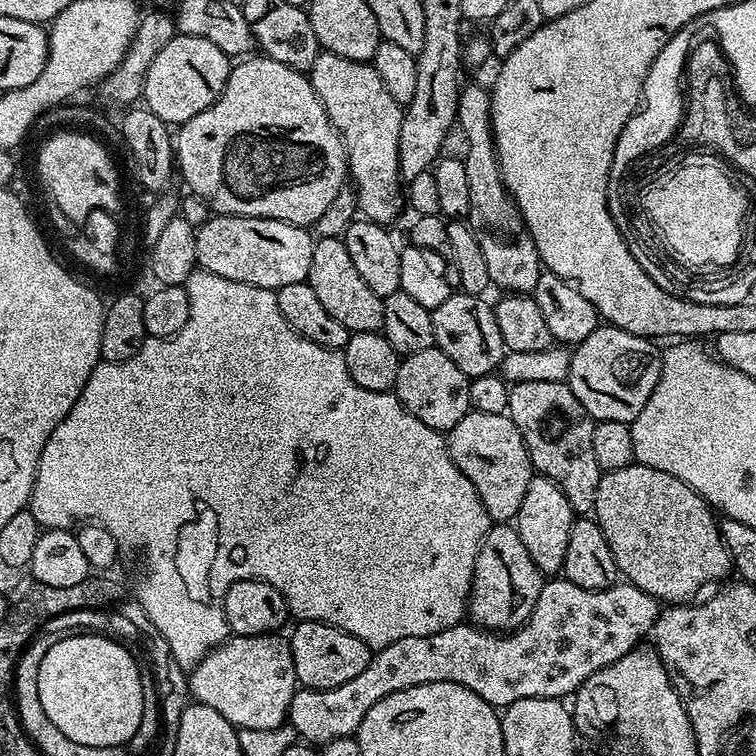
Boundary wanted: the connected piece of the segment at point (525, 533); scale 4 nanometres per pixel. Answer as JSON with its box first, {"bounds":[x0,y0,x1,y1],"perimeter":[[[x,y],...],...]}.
{"bounds":[514,474,574,574],"perimeter":[[[539,474],[533,475],[526,490],[526,498],[522,498],[522,506],[518,506],[514,527],[518,538],[522,538],[522,546],[526,546],[526,554],[534,558],[534,566],[538,566],[540,572],[556,574],[563,569],[566,542],[570,542],[573,519],[574,513],[570,502],[566,502],[566,494],[562,494],[559,486],[550,482],[550,478]]]}

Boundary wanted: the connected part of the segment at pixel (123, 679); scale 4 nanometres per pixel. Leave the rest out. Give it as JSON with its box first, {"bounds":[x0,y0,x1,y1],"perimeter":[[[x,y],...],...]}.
{"bounds":[38,634,142,746],"perimeter":[[[68,634],[45,654],[38,675],[42,707],[50,722],[73,742],[124,746],[132,741],[138,722],[142,722],[142,669],[120,644],[119,639],[108,634]]]}

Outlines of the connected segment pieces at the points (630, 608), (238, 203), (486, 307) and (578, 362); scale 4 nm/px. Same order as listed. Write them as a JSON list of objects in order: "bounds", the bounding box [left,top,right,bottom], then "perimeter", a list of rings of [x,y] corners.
[{"bounds":[287,578,661,746],"perimeter":[[[552,578],[542,586],[538,602],[521,628],[513,628],[507,634],[493,634],[471,622],[461,622],[438,634],[398,638],[398,642],[390,642],[390,646],[375,649],[366,670],[350,678],[350,682],[342,682],[342,686],[330,690],[301,687],[290,702],[287,723],[301,741],[313,746],[323,746],[334,738],[355,737],[358,726],[362,726],[362,718],[366,718],[374,702],[382,702],[382,698],[398,690],[410,690],[410,686],[430,682],[454,682],[466,686],[466,690],[474,690],[478,698],[497,710],[509,708],[522,698],[568,698],[582,686],[582,682],[586,682],[586,678],[590,678],[590,674],[618,662],[618,658],[637,647],[643,641],[640,639],[651,633],[661,611],[661,605],[653,596],[627,582],[611,584],[603,592],[582,590],[582,586],[574,586],[574,582]]]},{"bounds":[174,54,349,226],"perimeter":[[[263,54],[241,59],[228,75],[228,81],[219,98],[206,110],[202,110],[202,114],[194,114],[194,118],[190,118],[185,124],[175,129],[174,160],[178,165],[179,175],[181,172],[185,182],[188,183],[187,191],[193,196],[202,197],[213,213],[222,216],[261,216],[301,226],[315,225],[316,220],[322,218],[326,206],[330,206],[330,202],[338,198],[340,189],[345,187],[349,179],[348,155],[344,152],[344,143],[336,133],[335,126],[330,122],[318,94],[313,90],[312,81],[305,73],[294,70],[290,66],[282,66],[282,62],[274,62],[269,56]]]},{"bounds":[431,290,506,378],"perimeter":[[[456,290],[453,291],[450,298],[446,298],[446,302],[442,302],[442,306],[431,309],[434,338],[436,339],[435,347],[441,348],[446,354],[446,358],[450,358],[450,362],[454,362],[454,366],[458,366],[458,370],[462,370],[462,374],[466,374],[470,378],[495,373],[499,369],[500,360],[506,351],[502,342],[502,330],[498,330],[493,305],[487,304],[486,301],[484,296],[471,296]]]},{"bounds":[566,323,662,425],"perimeter":[[[605,323],[571,349],[572,361],[566,382],[570,390],[579,395],[593,421],[631,425],[632,420],[642,414],[642,406],[650,402],[650,394],[654,394],[654,386],[660,381],[662,352],[652,344],[655,343],[647,336],[630,334]]]}]

